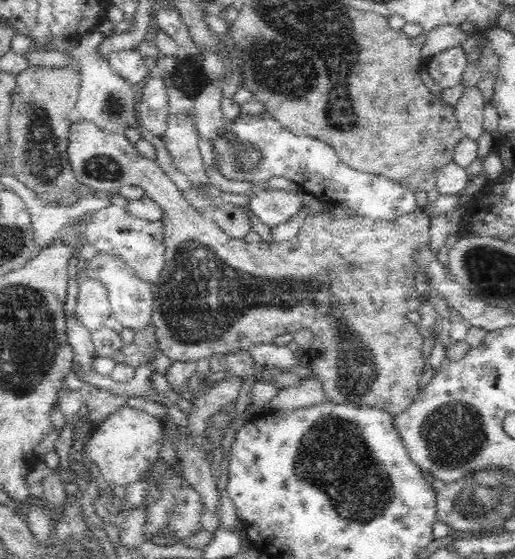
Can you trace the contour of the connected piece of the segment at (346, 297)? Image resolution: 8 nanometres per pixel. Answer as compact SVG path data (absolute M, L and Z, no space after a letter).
M77 120L71 125L70 146L68 151L70 162L72 163L74 172L78 180L92 192L97 194L116 193L124 185L132 185L140 187L145 191L147 196L154 199L159 205L166 209L164 217L164 237L165 237L165 266L160 273L160 278L152 285L154 298L154 315L152 317L155 326L156 336L160 340L160 348L162 353L168 356L172 361L198 361L199 359L209 359L212 355L220 355L220 353L228 354L238 351L238 349L248 350L250 346L259 343L272 342L274 337L284 333L294 333L300 329L309 329L313 333L314 348L311 350L311 371L316 372L322 382L324 382L324 390L328 400L336 403L349 403L368 405L392 412L393 414L402 413L415 402L415 397L420 392L420 377L426 371L426 359L422 356L425 338L420 333L420 327L414 321L408 319L410 313L416 313L424 307L424 297L422 292L416 287L416 277L421 274L422 266L420 261L416 259L420 254L420 249L431 247L432 235L430 234L430 217L425 213L424 209L417 209L409 212L408 215L400 215L398 219L382 220L371 219L368 216L350 215L342 219L336 217L330 211L316 211L314 215L310 215L300 228L299 234L289 240L266 242L261 239L248 241L246 239L234 239L234 237L224 232L218 224L216 224L210 213L202 215L194 210L194 207L187 203L182 196L182 191L176 187L176 183L166 175L166 171L158 165L155 160L147 159L140 154L135 147L135 142L130 141L124 132L109 132L98 126L98 124L88 120Z

